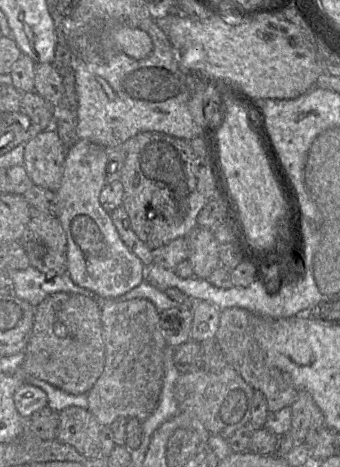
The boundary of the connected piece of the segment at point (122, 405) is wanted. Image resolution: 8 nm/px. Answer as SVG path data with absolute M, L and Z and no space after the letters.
M145 298L98 299L98 304L101 311L105 363L102 374L87 392L87 409L96 417L101 427L110 426L118 417L136 418L143 422L157 407L165 376L163 353L167 343L160 327L160 313L155 305Z

